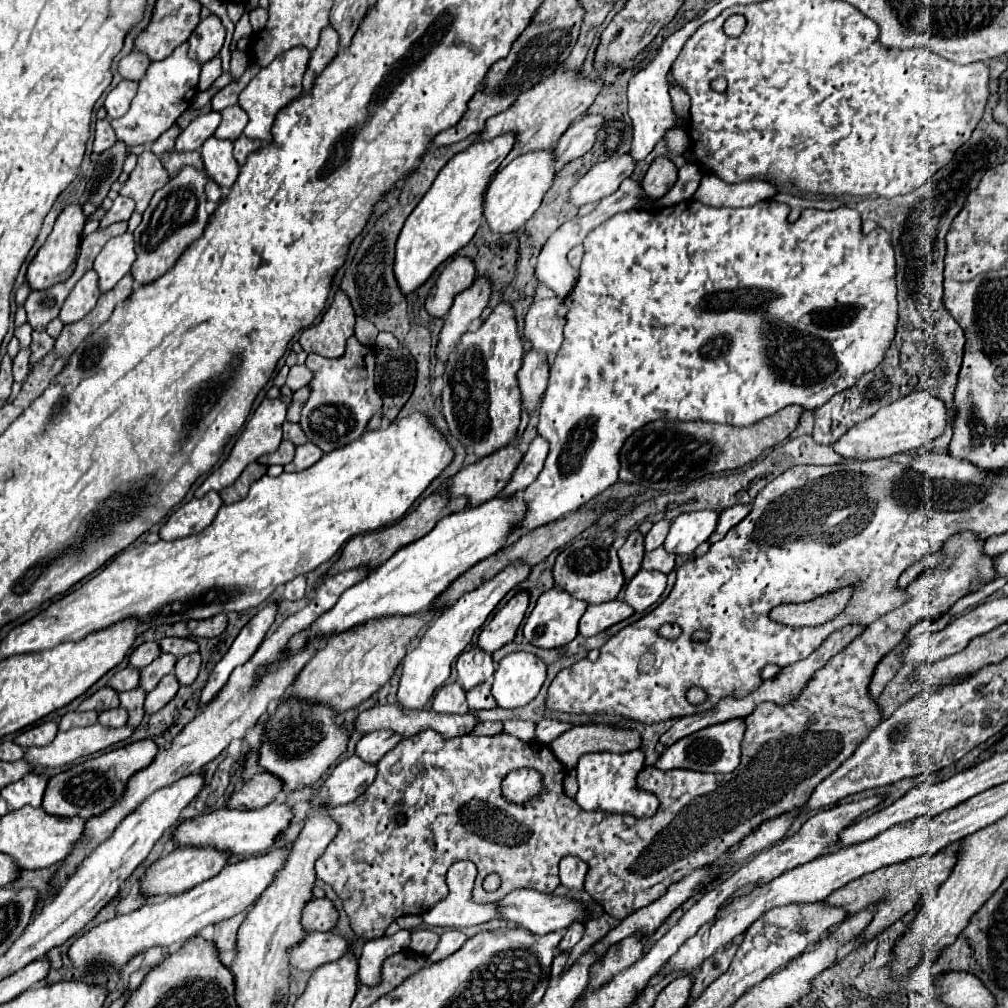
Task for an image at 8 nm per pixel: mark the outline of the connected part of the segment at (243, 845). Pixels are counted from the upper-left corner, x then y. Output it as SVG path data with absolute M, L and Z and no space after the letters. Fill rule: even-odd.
M272 801L270 805L254 811L232 811L218 809L198 819L186 819L174 833L174 843L180 847L214 847L228 853L266 853L272 849L274 841L290 825L294 813L282 801Z

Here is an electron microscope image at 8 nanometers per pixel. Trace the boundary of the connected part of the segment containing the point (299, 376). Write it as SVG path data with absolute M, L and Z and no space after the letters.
M296 365L290 369L290 375L286 379L286 385L292 389L292 391L298 391L300 387L306 387L310 381L312 381L312 371L306 367L306 365Z

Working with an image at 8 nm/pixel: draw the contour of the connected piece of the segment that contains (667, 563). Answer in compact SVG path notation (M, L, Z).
M658 547L654 551L648 551L642 561L642 569L656 569L662 573L670 573L674 569L674 555L666 553L664 547Z

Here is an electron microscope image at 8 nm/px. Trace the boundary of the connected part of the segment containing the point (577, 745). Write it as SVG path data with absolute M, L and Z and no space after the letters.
M578 725L554 739L550 749L564 767L574 769L582 753L626 753L638 749L640 745L640 733L634 729L620 729L610 725Z

